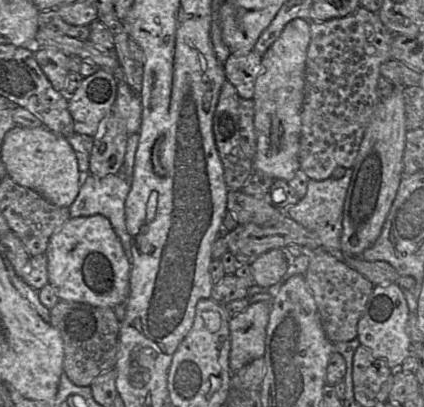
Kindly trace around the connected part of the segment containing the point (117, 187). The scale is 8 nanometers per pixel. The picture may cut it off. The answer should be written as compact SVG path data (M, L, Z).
M86 174L83 176L77 197L69 206L69 212L74 218L96 214L108 218L131 264L131 237L125 220L125 200L130 187L131 178L123 174L109 175L104 178Z

